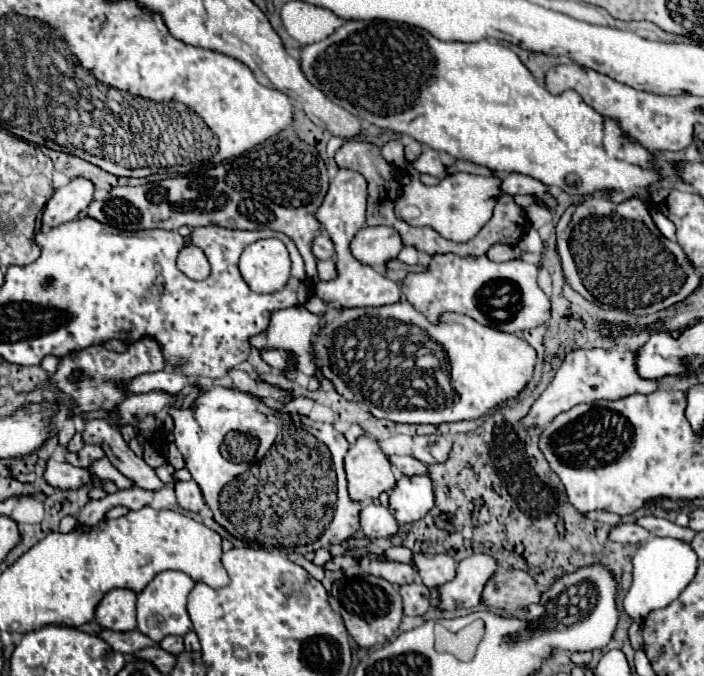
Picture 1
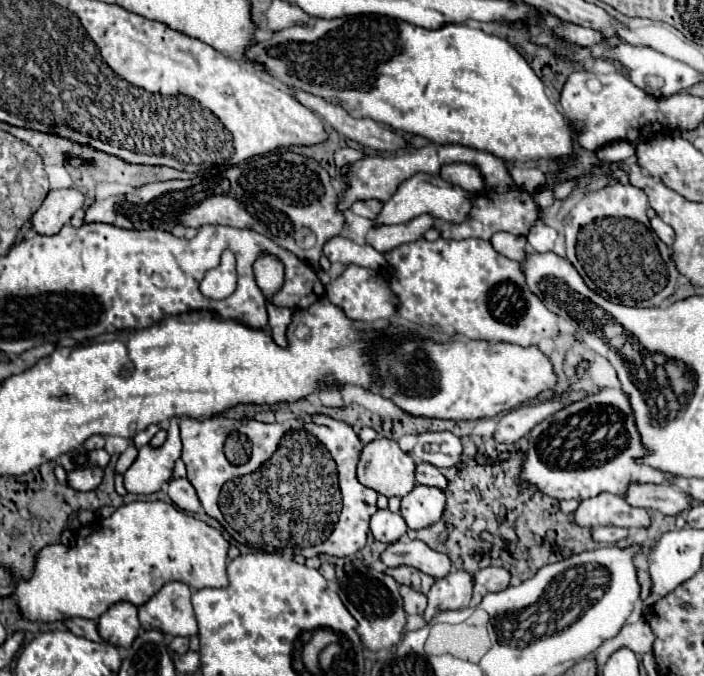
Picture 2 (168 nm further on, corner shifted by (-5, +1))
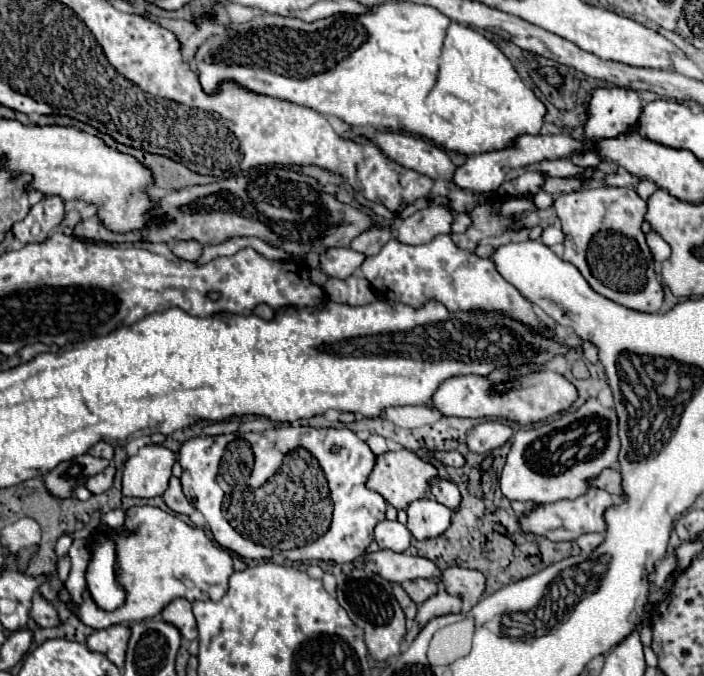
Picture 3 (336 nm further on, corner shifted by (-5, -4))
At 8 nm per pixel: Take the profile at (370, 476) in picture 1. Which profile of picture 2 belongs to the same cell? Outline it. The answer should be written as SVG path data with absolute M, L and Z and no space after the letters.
M377 437L375 441L371 441L363 447L361 459L357 465L357 477L365 487L371 487L385 497L405 497L417 485L413 457L409 453L405 453L399 447L399 443L385 439L385 437Z

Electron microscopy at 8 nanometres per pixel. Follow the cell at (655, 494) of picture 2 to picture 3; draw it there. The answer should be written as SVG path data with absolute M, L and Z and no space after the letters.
M607 468L607 470L603 470L591 484L593 484L595 488L607 490L615 500L623 500L623 498L625 498L623 488L621 488L621 472L619 472L617 468Z

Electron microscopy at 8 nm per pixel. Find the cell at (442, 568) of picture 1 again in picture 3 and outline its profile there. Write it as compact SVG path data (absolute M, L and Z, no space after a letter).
M377 550L365 556L365 566L383 576L385 580L405 582L415 578L429 578L435 580L441 576L441 568L423 556L413 556L407 552L393 552L393 550Z

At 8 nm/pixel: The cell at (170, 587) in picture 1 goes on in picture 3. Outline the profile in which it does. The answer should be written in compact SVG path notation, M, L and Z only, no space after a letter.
M175 598L161 610L161 620L173 624L185 640L197 640L197 626L191 612L191 602L185 598Z

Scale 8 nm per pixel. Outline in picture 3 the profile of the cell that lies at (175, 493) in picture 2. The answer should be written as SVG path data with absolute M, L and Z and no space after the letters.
M171 478L171 482L169 482L169 488L165 490L165 494L163 494L163 500L165 500L165 504L173 510L173 512L177 512L177 514L191 514L195 508L193 508L193 504L185 498L185 494L183 494L183 490L181 490L181 482L179 482L179 478Z

